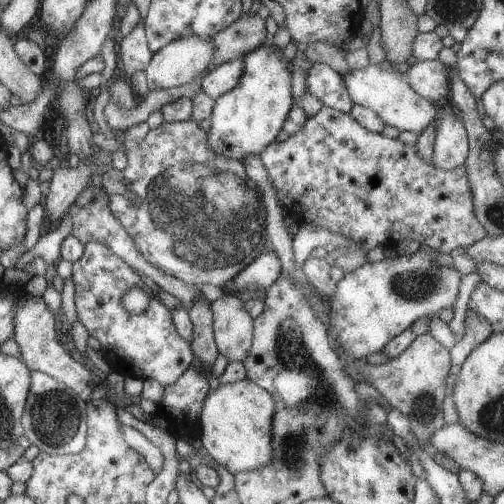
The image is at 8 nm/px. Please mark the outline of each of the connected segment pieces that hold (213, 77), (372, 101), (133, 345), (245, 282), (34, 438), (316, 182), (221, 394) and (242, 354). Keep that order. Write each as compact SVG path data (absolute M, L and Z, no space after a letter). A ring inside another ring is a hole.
M234 59L218 65L206 73L202 80L202 91L215 100L238 86L244 72L244 60Z
M368 65L361 70L351 69L348 74L342 76L342 80L346 84L350 98L354 100L353 104L360 104L374 110L374 113L378 114L386 125L400 132L408 131L421 135L438 114L436 106L428 99L419 96L407 82L406 77L398 72L398 69L395 70L395 66Z
M88 242L85 245L84 256L73 263L72 274L75 286L75 303L78 312L78 321L84 324L89 336L96 338L102 345L100 353L113 372L126 377L138 377L142 380L153 380L166 387L174 384L186 368L196 363L192 346L183 340L178 334L172 321L172 312L160 302L156 296L151 295L150 305L142 314L130 314L122 306L122 296L132 287L140 287L147 290L144 282L122 258L119 258L100 242Z
M271 249L262 252L252 264L242 270L231 282L236 290L242 290L242 288L260 288L262 290L262 288L268 289L272 286L281 274L281 261Z
M31 371L30 380L30 394L26 398L26 409L21 419L25 438L48 455L76 455L85 450L88 434L87 402L64 382L41 371Z
M323 106L308 118L298 134L290 135L284 142L274 140L262 150L259 158L269 170L270 180L280 192L288 214L294 215L300 223L314 222L337 234L350 236L350 240L362 244L366 252L381 246L393 249L400 240L412 238L421 246L451 254L456 248L470 247L488 237L474 213L466 164L454 170L426 164L420 160L414 144L403 144L398 139L372 133L350 114L334 108Z
M242 378L232 384L214 383L204 400L199 435L203 448L213 460L232 475L244 470L268 466L274 456L272 448L272 418L274 398L254 380Z
M225 294L218 298L211 303L211 310L214 314L214 338L219 354L226 356L229 362L232 360L243 362L250 352L250 346L254 339L254 319L244 309L244 303L234 295Z

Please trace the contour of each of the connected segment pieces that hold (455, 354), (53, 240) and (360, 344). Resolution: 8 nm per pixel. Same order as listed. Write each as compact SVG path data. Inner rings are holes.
M469 309L466 314L465 326L464 336L449 350L453 365L461 366L464 364L468 354L474 348L478 348L482 342L486 342L493 334L492 326L486 320L482 320L482 316L478 316L476 312Z
M65 215L63 220L59 222L58 227L42 234L37 244L19 258L15 268L22 270L24 265L37 257L45 260L47 264L58 263L62 255L61 244L72 231L72 225L71 217Z
M419 249L410 255L393 253L380 262L364 264L345 274L336 284L334 296L326 299L330 310L330 330L334 348L352 352L356 361L382 352L394 336L413 328L420 318L438 316L456 304L462 274L458 268L442 266L436 256Z

